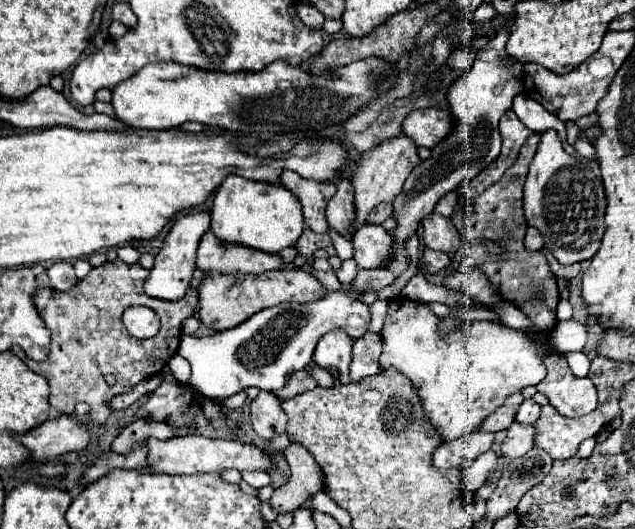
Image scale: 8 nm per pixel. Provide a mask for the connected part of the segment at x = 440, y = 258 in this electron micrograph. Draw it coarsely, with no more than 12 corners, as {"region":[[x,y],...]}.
{"region":[[424,249],[422,263],[428,273],[438,273],[450,265],[442,251]]}

